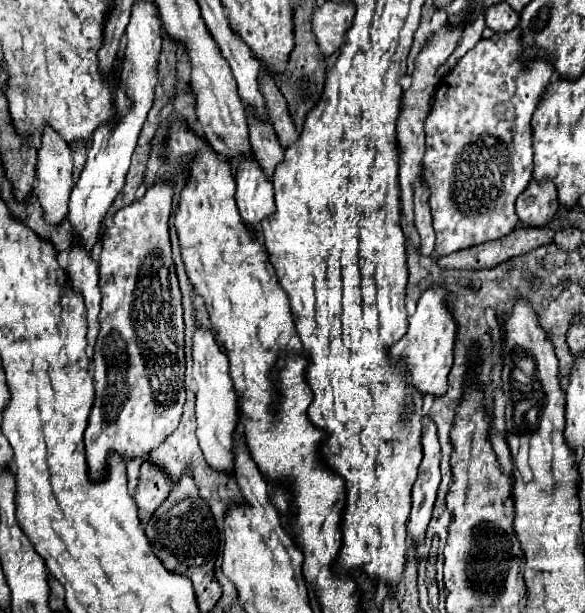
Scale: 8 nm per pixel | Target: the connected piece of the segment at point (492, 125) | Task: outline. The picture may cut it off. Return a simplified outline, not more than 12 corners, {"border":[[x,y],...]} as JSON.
{"border":[[519,28],[437,84],[421,178],[437,256],[499,240],[553,78]]}

